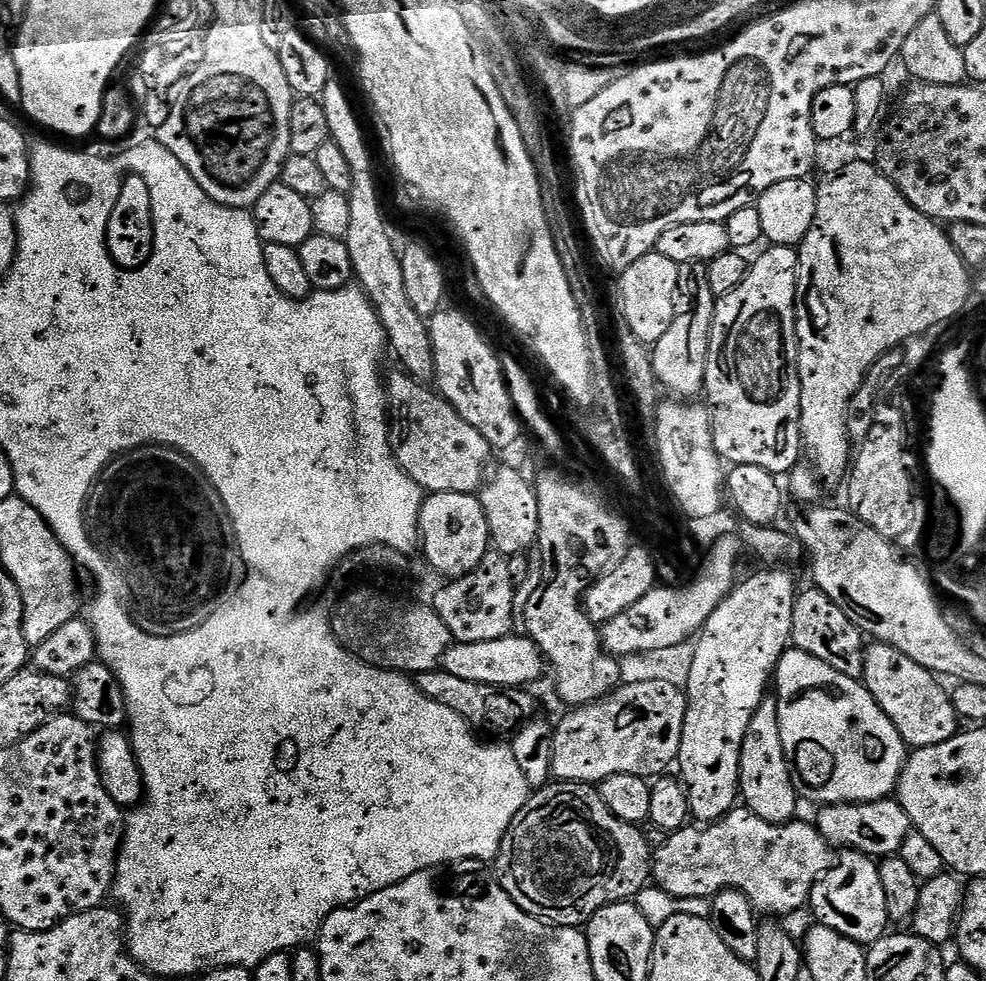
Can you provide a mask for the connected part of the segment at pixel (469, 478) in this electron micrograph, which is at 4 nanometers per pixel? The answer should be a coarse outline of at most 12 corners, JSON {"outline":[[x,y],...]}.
{"outline":[[402,370],[387,377],[389,440],[425,493],[485,483],[492,447]]}

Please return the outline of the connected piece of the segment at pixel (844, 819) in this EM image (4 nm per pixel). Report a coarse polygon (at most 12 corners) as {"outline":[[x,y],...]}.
{"outline":[[899,799],[819,809],[833,849],[899,853],[913,831]]}

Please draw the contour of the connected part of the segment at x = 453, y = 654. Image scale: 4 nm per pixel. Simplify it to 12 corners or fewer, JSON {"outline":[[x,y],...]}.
{"outline":[[527,635],[453,643],[443,671],[520,690],[546,672]]}

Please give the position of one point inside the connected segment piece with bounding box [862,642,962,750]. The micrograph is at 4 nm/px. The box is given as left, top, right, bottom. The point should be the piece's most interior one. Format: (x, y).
(911, 696)

